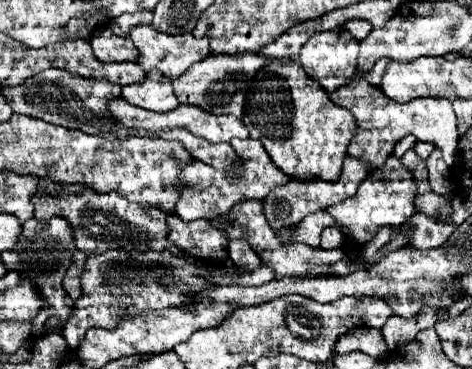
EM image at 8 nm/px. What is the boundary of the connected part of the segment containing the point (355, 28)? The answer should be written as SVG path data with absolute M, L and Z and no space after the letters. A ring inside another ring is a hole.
M352 19L352 21L348 21L344 27L346 27L346 31L350 31L358 41L362 41L362 39L372 31L372 25L370 25L368 21L364 21L364 19L356 19L356 21Z

